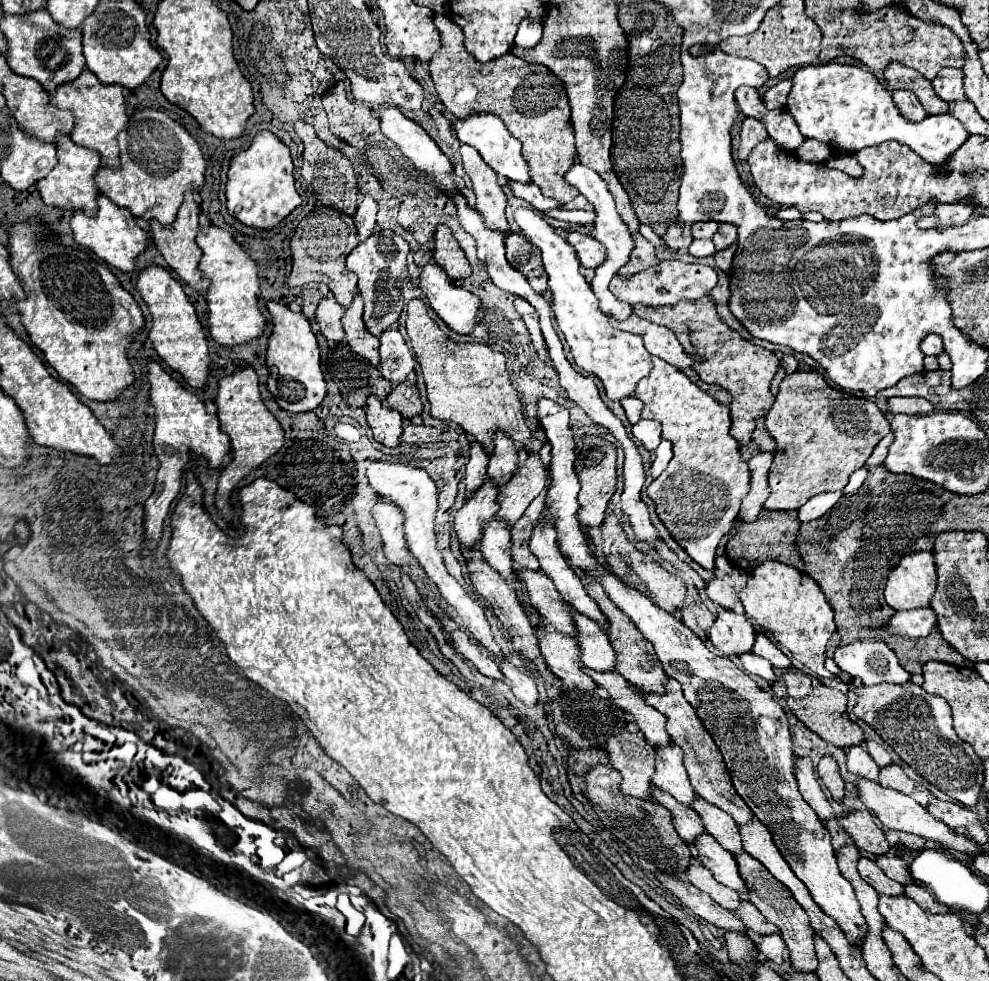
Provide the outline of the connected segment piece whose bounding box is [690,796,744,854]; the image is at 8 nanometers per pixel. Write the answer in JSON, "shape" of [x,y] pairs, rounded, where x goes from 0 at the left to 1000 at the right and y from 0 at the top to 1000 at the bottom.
{"shape":[[[704,811],[704,815],[698,820],[698,824],[702,824],[710,836],[712,842],[716,846],[716,850],[738,871],[750,871],[750,854],[748,854],[748,846],[746,840],[740,836],[740,832],[736,832],[734,828],[730,828],[728,824],[720,822],[718,818],[710,815]]]}

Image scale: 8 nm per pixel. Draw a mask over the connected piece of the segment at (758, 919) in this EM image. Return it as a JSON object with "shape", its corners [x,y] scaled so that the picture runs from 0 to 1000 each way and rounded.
{"shape":[[[756,915],[750,917],[750,924],[748,924],[748,928],[744,928],[744,932],[746,932],[748,938],[752,938],[752,942],[754,942],[760,950],[764,950],[764,952],[783,952],[783,950],[789,950],[789,946],[787,946],[785,942],[777,940],[777,938],[768,932],[768,928],[766,928]]]}

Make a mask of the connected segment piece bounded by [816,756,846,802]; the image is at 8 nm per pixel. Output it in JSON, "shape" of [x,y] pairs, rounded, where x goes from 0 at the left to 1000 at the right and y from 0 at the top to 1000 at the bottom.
{"shape":[[[831,771],[829,779],[827,779],[827,789],[829,789],[829,795],[835,799],[835,803],[839,805],[839,811],[843,815],[851,815],[853,811],[853,793],[849,791],[849,783],[847,783],[847,777],[841,773],[841,771]]]}

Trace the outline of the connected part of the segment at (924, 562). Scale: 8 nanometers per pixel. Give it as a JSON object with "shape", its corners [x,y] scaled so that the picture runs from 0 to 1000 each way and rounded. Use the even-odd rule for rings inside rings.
{"shape":[[[922,563],[900,583],[894,610],[904,622],[938,620],[946,601],[946,573],[942,563]]]}

